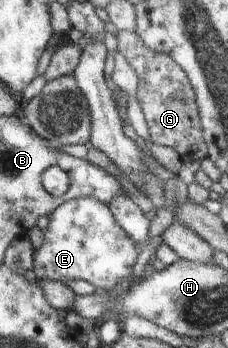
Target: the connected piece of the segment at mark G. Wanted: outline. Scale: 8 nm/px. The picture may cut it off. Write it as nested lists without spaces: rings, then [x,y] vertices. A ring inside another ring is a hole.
[[[117,30],[118,52],[129,62],[137,74],[136,101],[143,111],[151,140],[160,146],[173,148],[182,163],[201,163],[208,158],[207,146],[200,124],[195,92],[185,72],[167,56],[149,50],[136,32]]]

